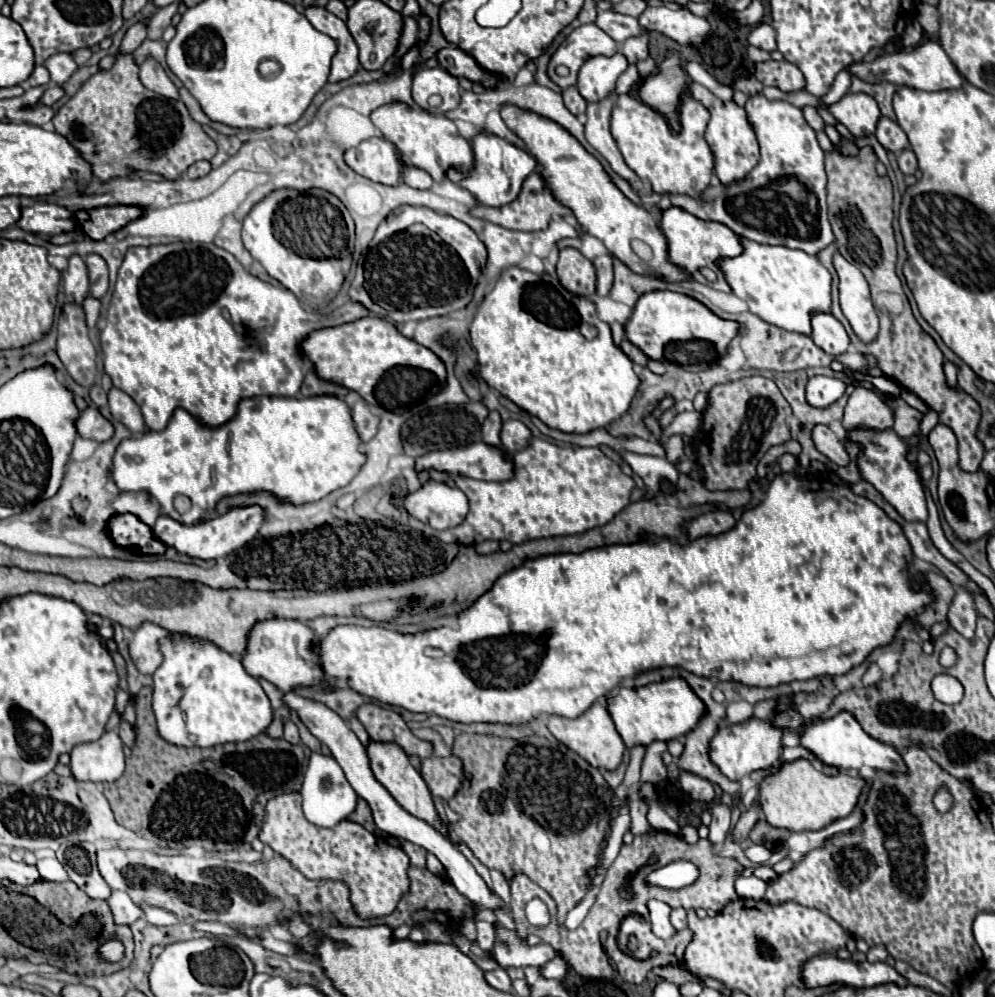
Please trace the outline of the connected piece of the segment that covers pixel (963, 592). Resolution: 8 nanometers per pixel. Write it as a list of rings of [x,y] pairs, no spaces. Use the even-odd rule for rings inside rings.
[[[958,586],[956,594],[954,594],[954,600],[950,604],[950,610],[948,610],[948,624],[956,632],[962,632],[964,638],[973,641],[976,620],[978,620],[978,614],[976,614],[972,592],[964,586]]]

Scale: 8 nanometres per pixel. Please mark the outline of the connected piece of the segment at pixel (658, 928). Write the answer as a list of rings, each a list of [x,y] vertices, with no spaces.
[[[650,900],[648,902],[648,910],[650,910],[650,922],[652,922],[652,932],[658,936],[658,938],[664,938],[664,936],[672,936],[676,930],[674,926],[670,924],[670,918],[668,918],[668,906],[664,902],[656,902],[656,900]]]

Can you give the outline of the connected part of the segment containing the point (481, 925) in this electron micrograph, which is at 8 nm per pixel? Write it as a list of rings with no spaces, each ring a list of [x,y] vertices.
[[[478,920],[478,922],[476,922],[476,928],[478,928],[478,946],[480,946],[482,950],[492,950],[496,938],[494,926],[492,926],[490,922]]]

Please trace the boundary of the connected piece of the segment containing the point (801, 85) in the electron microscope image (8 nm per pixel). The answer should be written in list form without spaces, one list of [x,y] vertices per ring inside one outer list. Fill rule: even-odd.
[[[782,60],[782,62],[762,62],[756,64],[756,78],[764,84],[764,86],[776,86],[782,92],[800,92],[806,88],[806,80],[802,76],[802,72]]]

